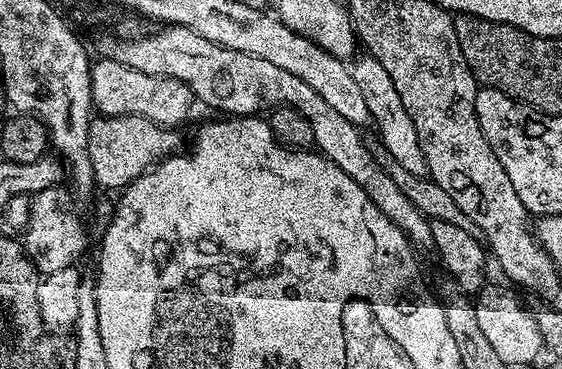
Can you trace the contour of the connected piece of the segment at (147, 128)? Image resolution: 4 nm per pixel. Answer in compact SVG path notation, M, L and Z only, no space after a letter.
M136 113L121 117L93 116L88 122L88 158L92 179L104 189L123 190L134 179L148 172L153 165L181 152L180 137L175 128L154 123Z

